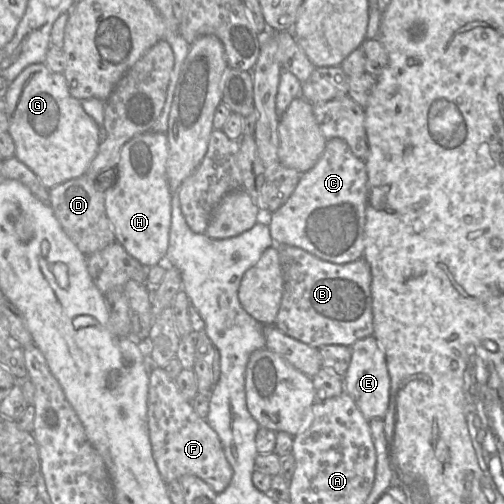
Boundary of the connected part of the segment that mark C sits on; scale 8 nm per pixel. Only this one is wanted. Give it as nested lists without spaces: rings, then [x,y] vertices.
[[[340,138],[327,140],[324,152],[309,171],[301,174],[289,199],[275,212],[262,213],[275,244],[301,248],[335,264],[363,257],[367,206],[367,169]]]

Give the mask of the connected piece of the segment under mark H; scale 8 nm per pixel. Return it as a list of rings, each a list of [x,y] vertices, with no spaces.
[[[146,132],[130,139],[121,149],[116,181],[105,191],[105,209],[116,241],[145,267],[165,262],[171,225],[172,193],[166,163],[169,156],[166,133]]]

